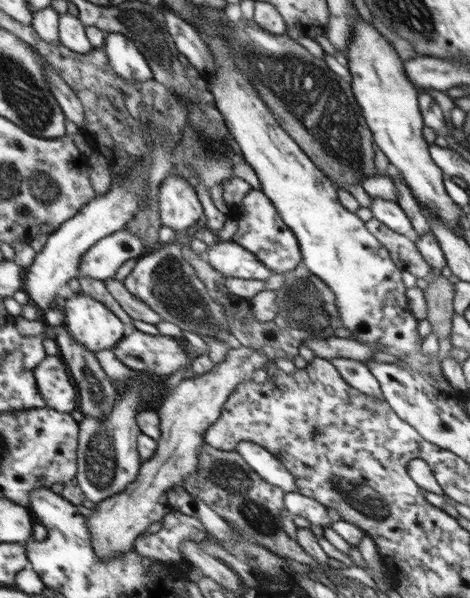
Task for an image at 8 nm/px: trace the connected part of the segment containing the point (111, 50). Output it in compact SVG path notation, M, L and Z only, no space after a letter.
M106 33L103 49L115 75L137 84L154 78L148 60L141 54L136 43L121 33Z

